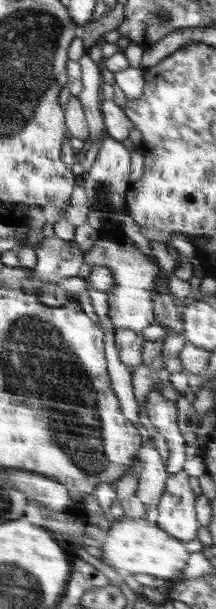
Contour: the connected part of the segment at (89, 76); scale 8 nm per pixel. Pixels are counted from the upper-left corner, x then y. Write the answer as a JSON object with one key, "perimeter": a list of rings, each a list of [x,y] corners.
{"perimeter":[[[84,53],[79,60],[79,65],[82,70],[80,80],[83,83],[83,88],[78,98],[83,106],[88,123],[89,135],[87,138],[90,139],[92,143],[95,143],[98,139],[103,139],[106,135],[104,119],[100,108],[103,102],[103,78],[101,74],[103,66],[102,64],[97,65],[93,63],[89,53]]]}

